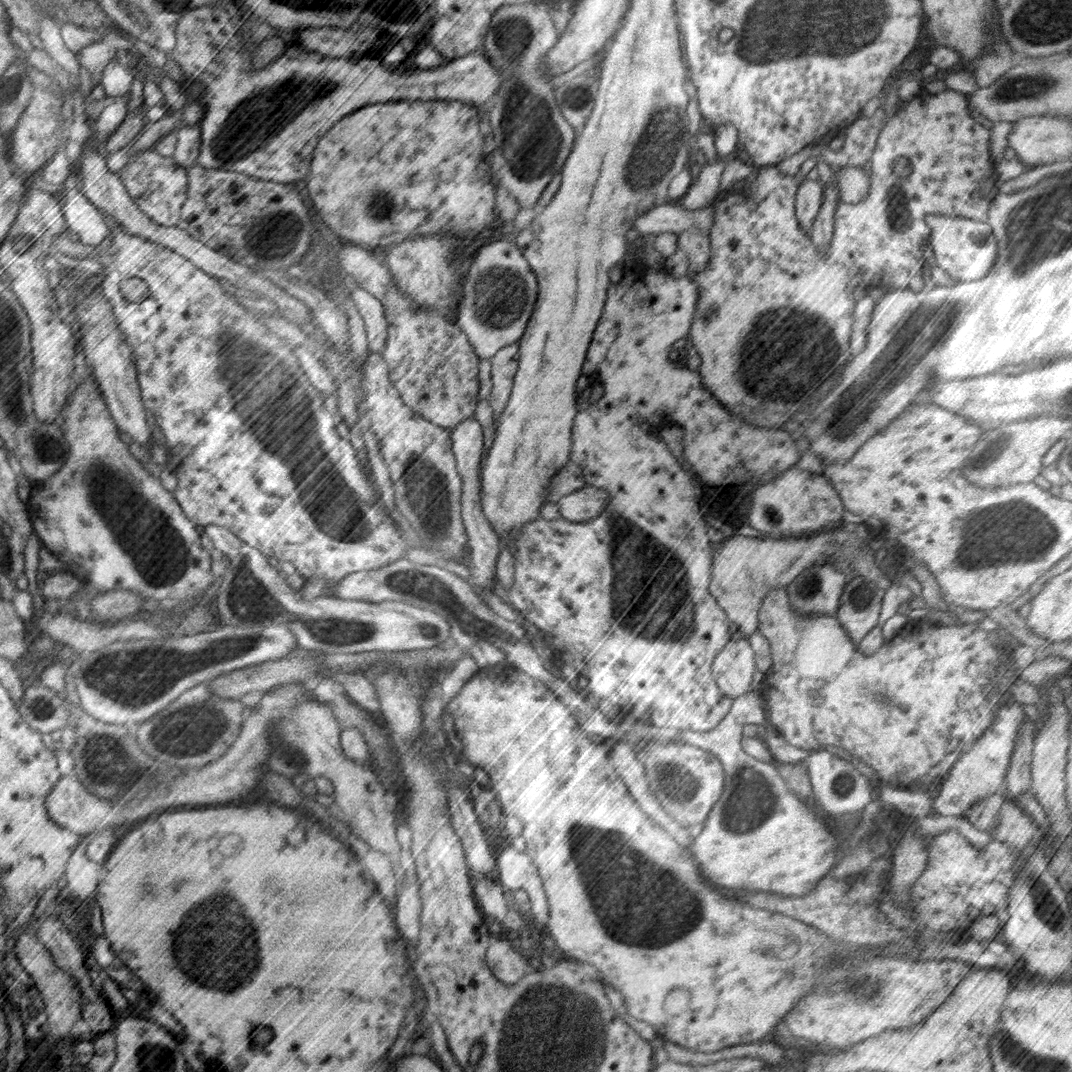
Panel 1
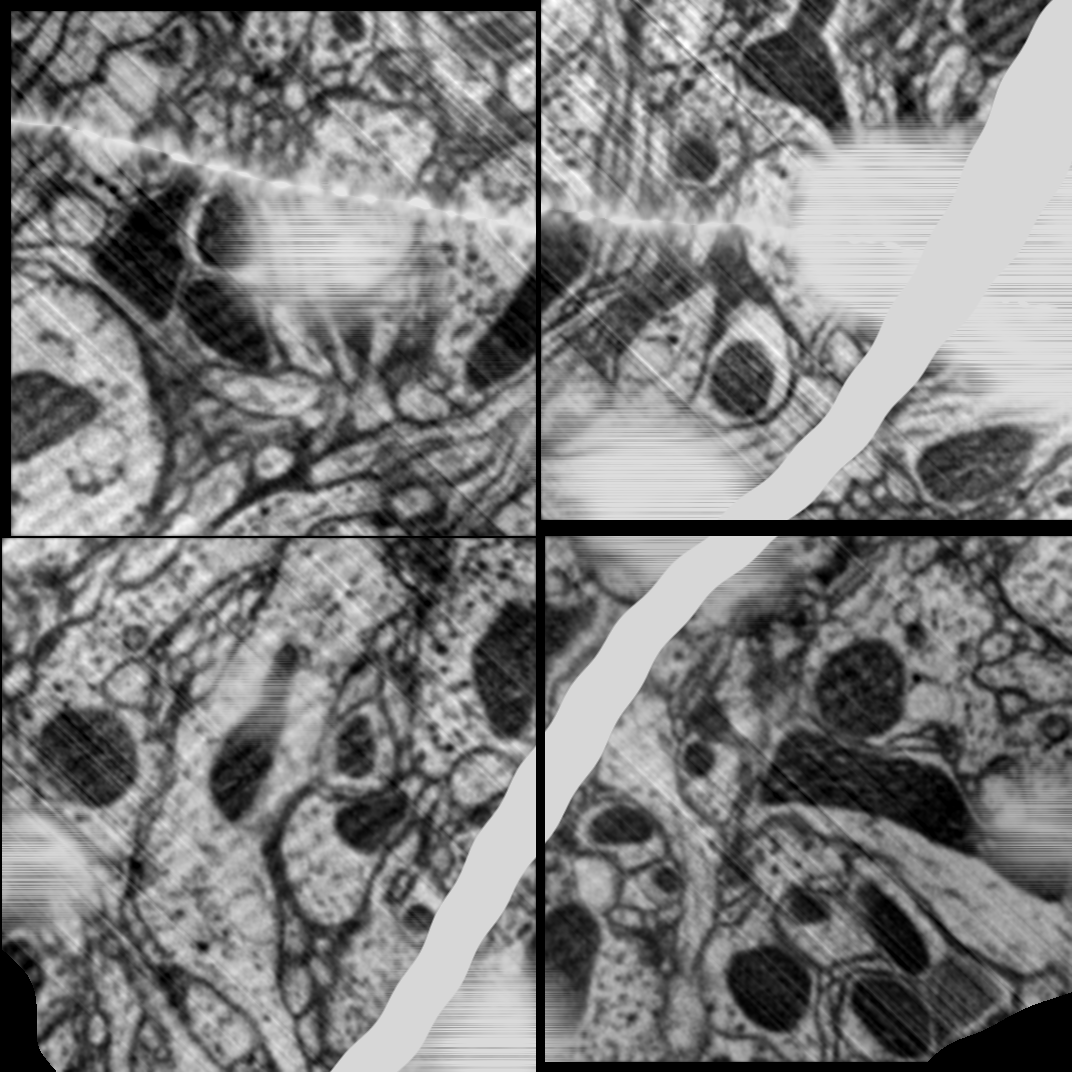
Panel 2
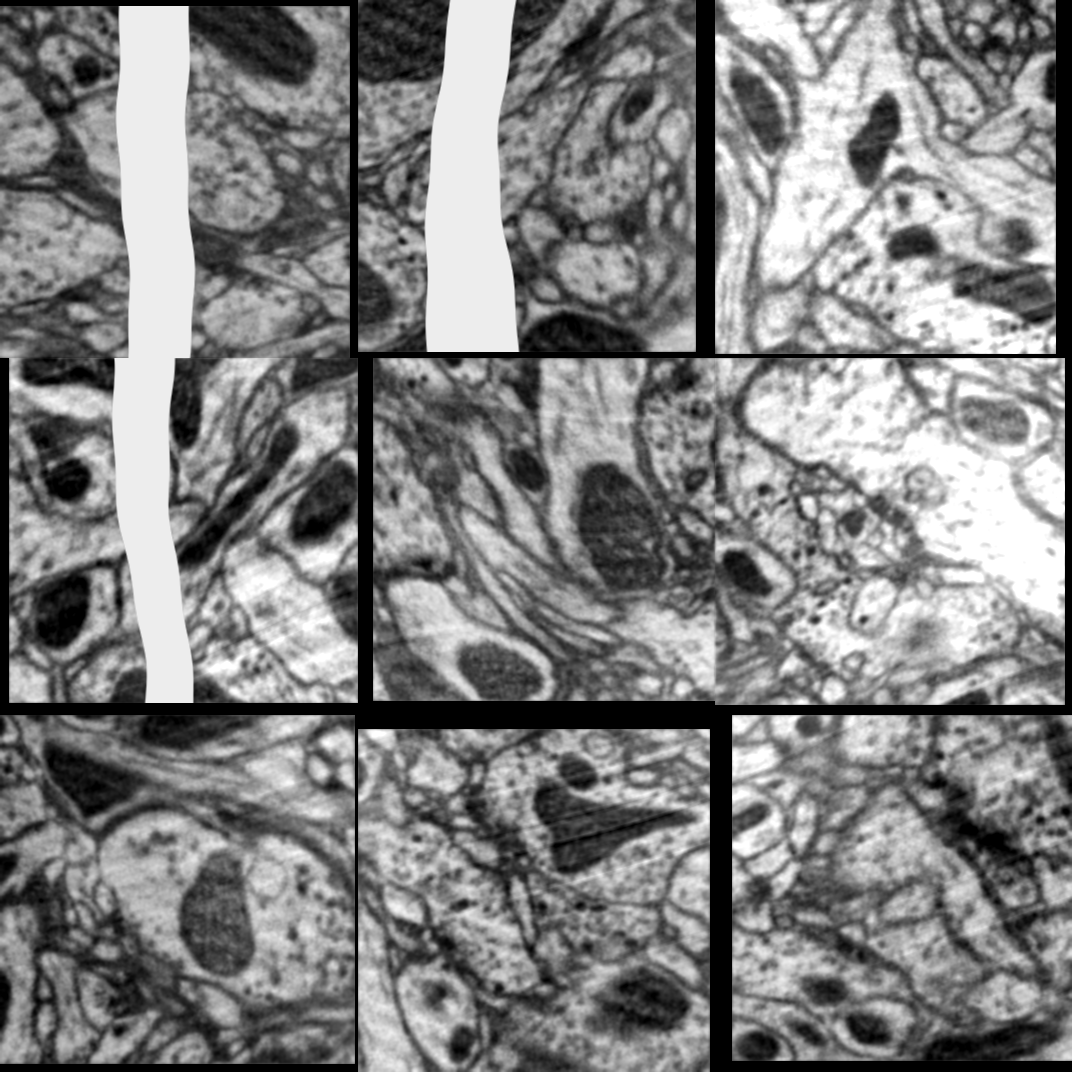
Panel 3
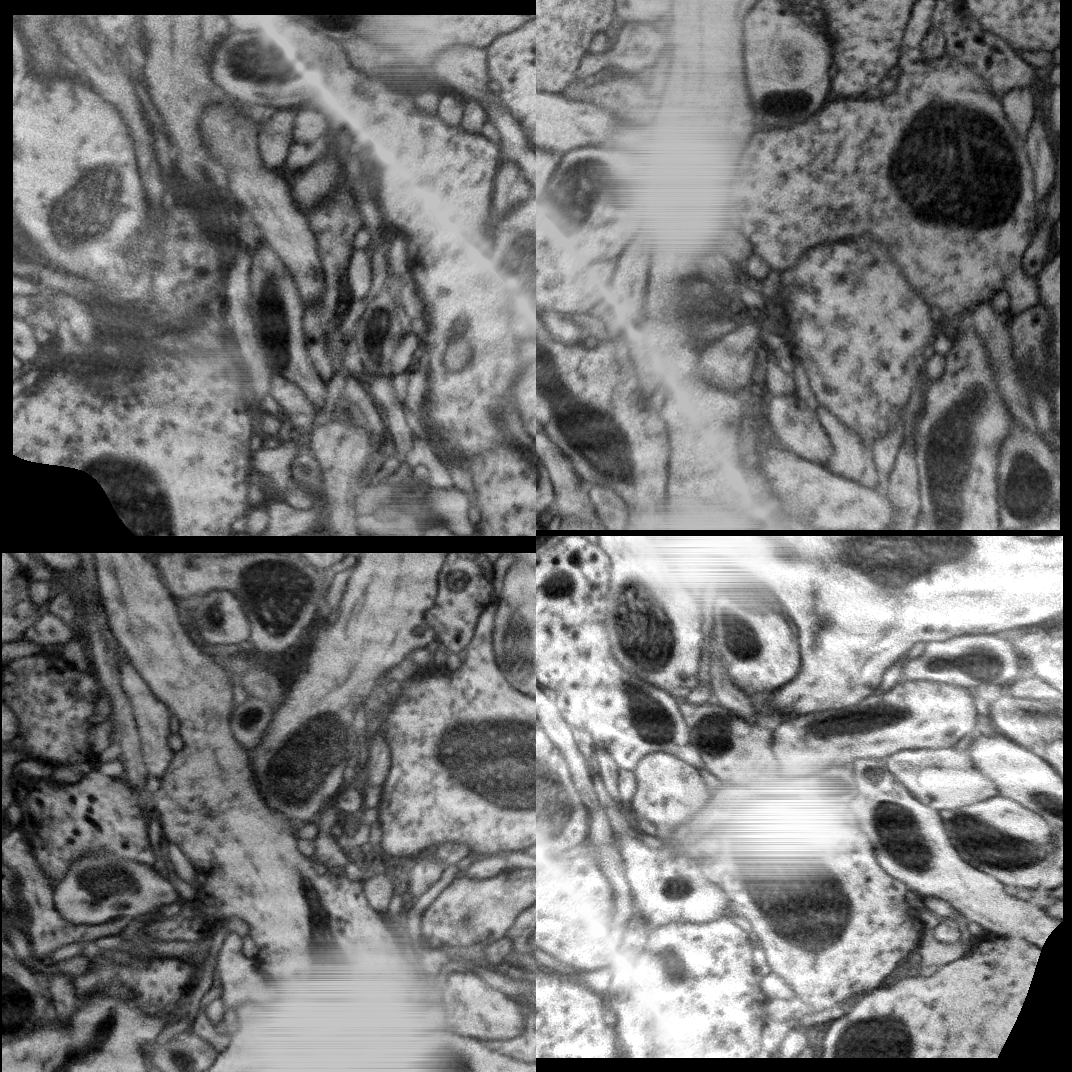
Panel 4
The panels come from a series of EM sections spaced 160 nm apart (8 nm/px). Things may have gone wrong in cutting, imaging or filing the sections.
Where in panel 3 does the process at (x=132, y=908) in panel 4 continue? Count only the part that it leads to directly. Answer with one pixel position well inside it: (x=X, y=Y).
(x=499, y=675)

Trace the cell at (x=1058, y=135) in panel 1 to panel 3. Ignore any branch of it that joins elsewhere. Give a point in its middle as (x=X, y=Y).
(x=674, y=132)

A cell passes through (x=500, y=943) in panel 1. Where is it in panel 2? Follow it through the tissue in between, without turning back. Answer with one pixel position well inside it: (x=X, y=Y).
(x=130, y=686)

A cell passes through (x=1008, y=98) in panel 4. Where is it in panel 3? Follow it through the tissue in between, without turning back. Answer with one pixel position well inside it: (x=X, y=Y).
(x=659, y=951)

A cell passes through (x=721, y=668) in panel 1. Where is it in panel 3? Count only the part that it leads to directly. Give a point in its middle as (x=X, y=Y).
(x=21, y=694)

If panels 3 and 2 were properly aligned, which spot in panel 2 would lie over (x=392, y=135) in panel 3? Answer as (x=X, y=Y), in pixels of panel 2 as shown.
(x=1052, y=612)

